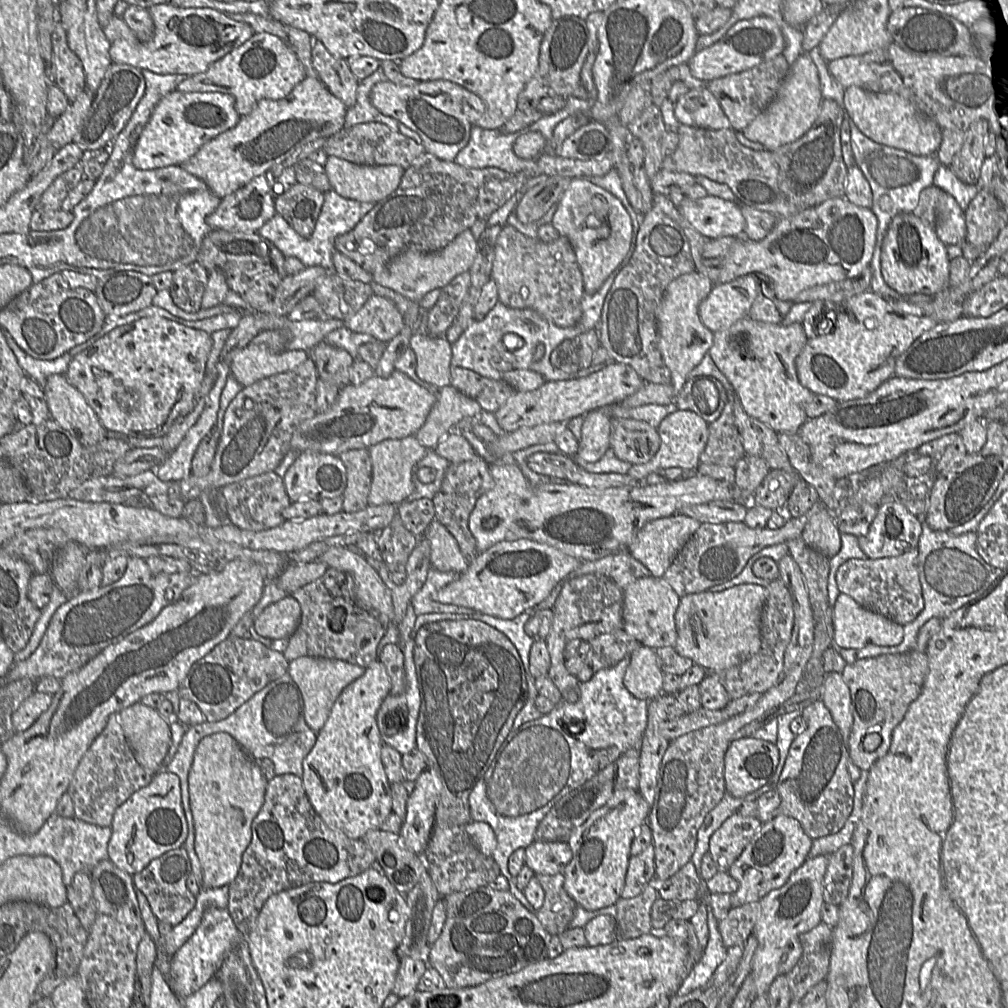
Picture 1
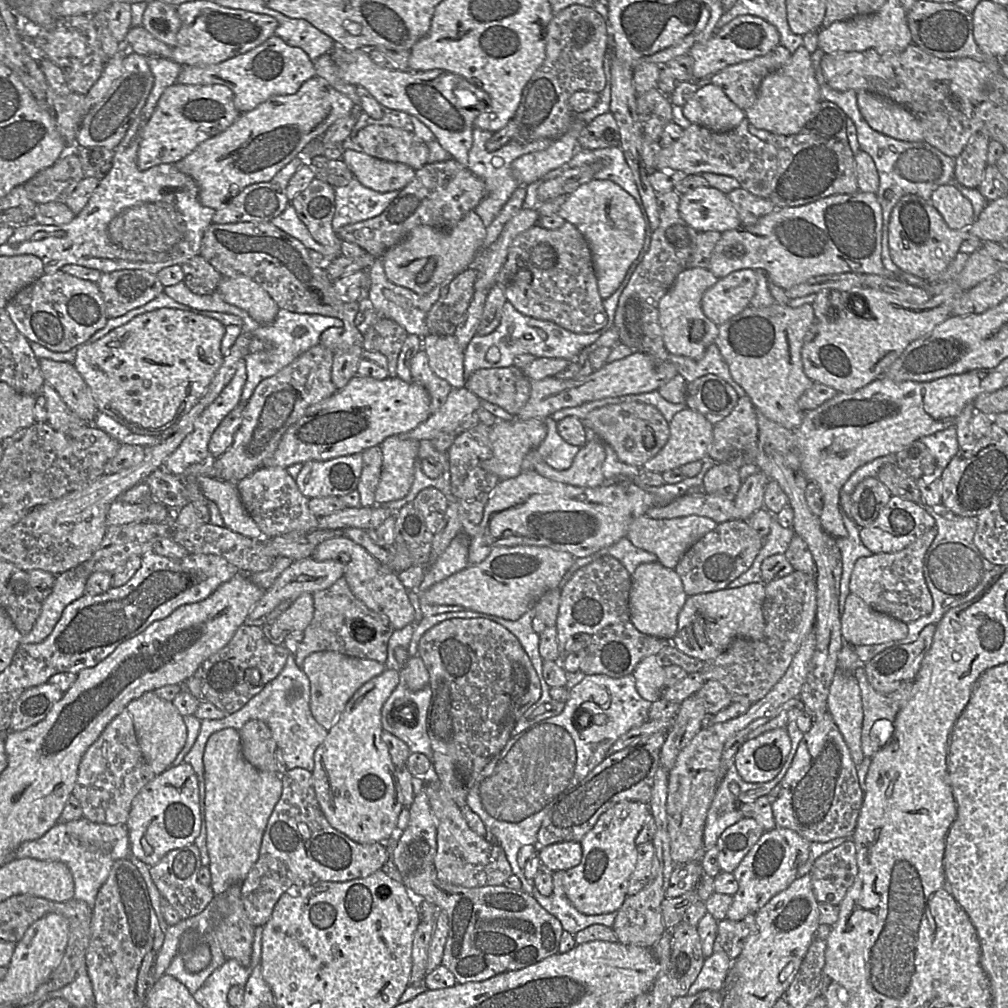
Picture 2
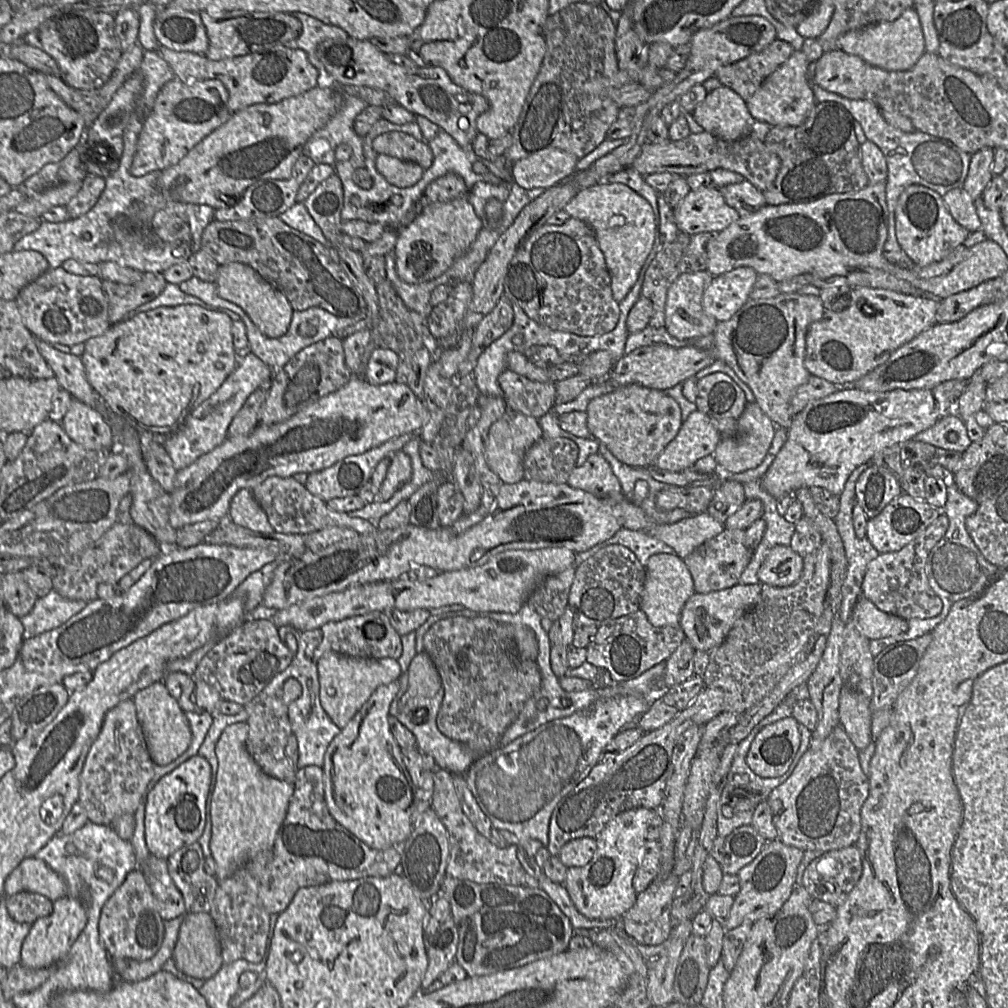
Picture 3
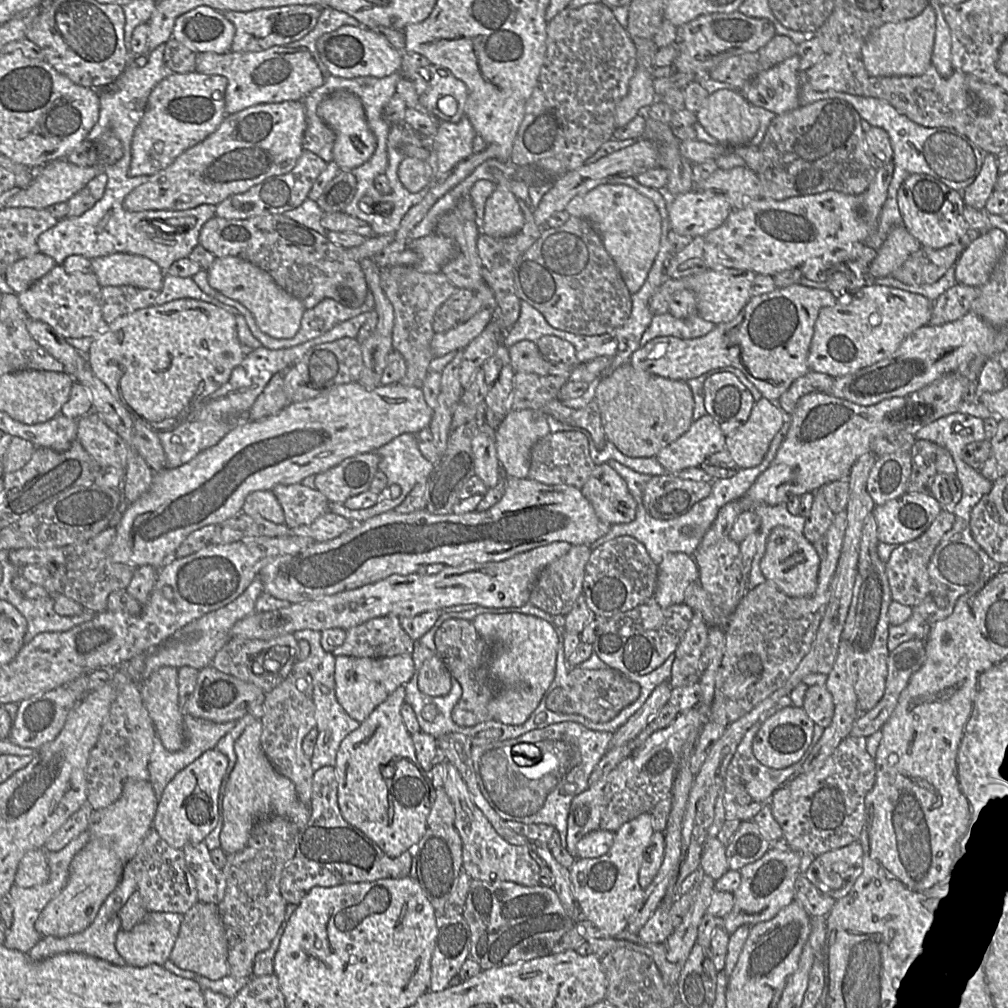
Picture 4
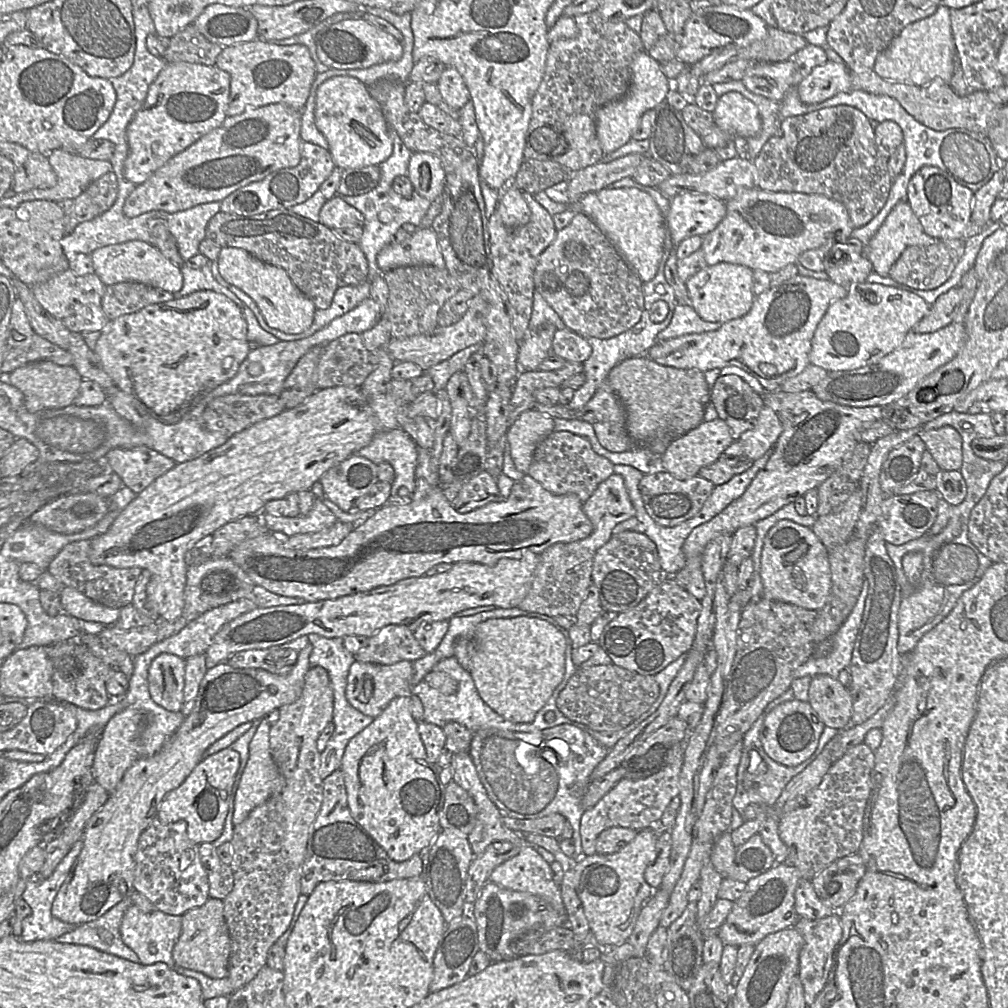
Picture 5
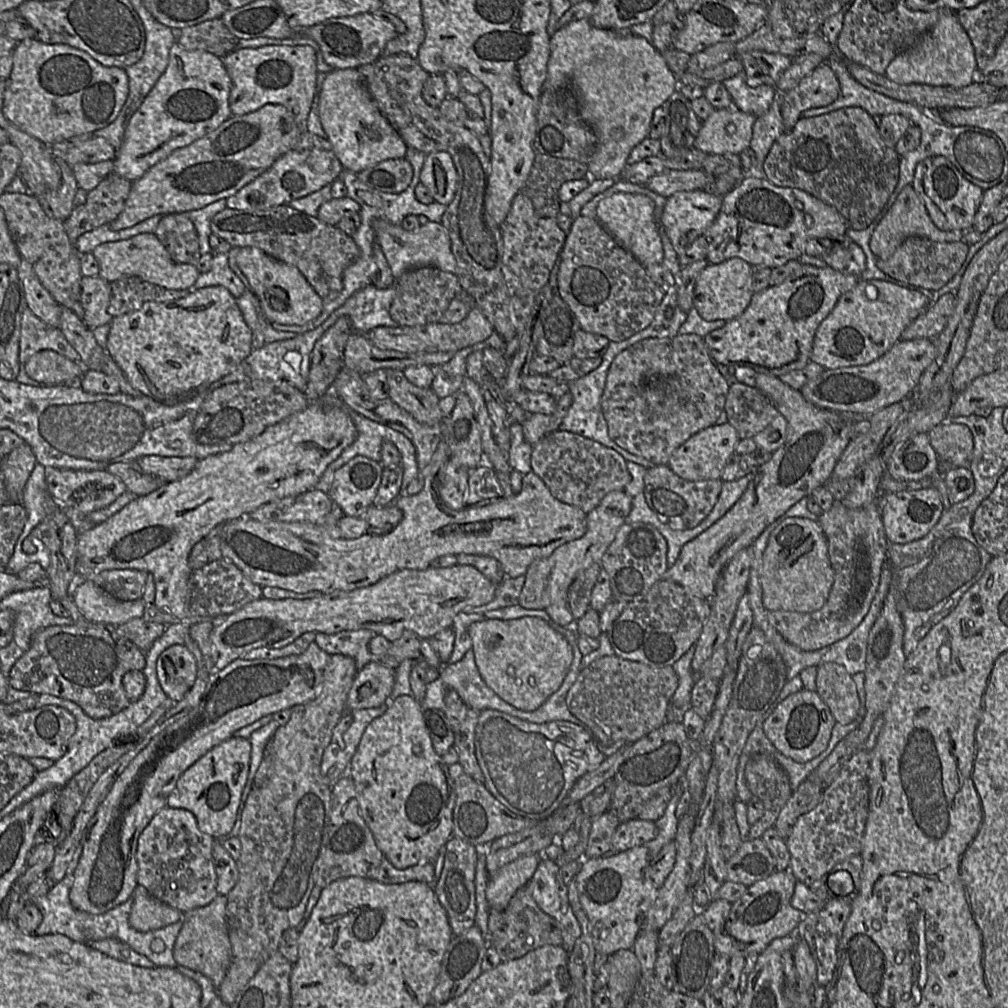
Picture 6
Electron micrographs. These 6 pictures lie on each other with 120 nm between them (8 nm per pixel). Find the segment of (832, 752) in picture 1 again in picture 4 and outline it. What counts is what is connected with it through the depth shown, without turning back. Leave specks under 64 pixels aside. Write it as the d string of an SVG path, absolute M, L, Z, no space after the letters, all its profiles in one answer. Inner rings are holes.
M849 735L840 742L837 748L826 759L824 765L818 771L809 771L809 772L801 773L793 777L791 780L789 780L786 784L778 788L773 793L769 801L769 804L772 808L772 815L781 828L781 831L787 842L788 848L794 852L799 853L802 856L800 860L801 875L805 874L811 861L817 858L818 856L847 847L853 843L860 842L860 838L864 828L865 798L867 794L871 791L874 783L875 783L875 761L870 756L870 754L866 749L866 737L854 737Z

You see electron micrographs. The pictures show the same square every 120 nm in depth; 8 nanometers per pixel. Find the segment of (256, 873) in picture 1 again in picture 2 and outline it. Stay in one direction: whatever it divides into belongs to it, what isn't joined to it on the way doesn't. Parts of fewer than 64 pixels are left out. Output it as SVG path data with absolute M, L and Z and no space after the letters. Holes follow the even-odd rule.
M285 770L280 779L282 793L263 832L258 859L240 885L244 908L255 927L266 924L281 895L291 887L364 878L390 861L383 843L356 843L329 824L316 799L311 771Z

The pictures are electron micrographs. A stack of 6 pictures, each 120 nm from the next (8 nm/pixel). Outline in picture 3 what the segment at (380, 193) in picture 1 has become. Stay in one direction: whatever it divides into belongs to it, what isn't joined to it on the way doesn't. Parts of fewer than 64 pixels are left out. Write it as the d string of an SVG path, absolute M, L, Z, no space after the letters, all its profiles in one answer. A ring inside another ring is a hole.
M378 154L375 161L377 171L388 183L399 188L415 185L425 171L419 164Z

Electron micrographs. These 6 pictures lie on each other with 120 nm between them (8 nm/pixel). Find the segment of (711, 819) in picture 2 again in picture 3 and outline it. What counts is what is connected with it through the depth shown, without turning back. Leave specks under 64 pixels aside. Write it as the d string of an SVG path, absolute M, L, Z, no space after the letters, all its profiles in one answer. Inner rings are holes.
M754 726L749 735L738 744L734 753L732 764L727 775L727 782L717 806L717 834L719 836L726 837L734 829L752 824L755 807L760 802L767 800L772 790L782 784L794 770L788 769L783 775L774 778L761 778L751 771L746 763L746 755L758 732L759 727Z

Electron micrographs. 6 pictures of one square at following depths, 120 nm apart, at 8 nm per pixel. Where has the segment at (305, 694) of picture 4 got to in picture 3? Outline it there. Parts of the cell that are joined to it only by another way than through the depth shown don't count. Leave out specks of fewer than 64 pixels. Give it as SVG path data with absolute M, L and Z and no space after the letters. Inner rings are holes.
M294 678L284 682L282 697L255 697L246 723L249 726L246 748L253 760L268 776L293 784L297 768L285 754L285 746L292 735L288 718L288 704L296 700L302 692L301 684Z

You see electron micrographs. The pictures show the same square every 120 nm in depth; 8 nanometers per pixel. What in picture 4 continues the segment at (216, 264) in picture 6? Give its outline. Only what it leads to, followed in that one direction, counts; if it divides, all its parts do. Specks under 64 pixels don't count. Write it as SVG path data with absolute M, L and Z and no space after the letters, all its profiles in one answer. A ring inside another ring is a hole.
M164 272L163 287L154 305L162 305L183 298L201 300L222 307L222 303L216 298L204 293L193 281L192 277L181 278Z

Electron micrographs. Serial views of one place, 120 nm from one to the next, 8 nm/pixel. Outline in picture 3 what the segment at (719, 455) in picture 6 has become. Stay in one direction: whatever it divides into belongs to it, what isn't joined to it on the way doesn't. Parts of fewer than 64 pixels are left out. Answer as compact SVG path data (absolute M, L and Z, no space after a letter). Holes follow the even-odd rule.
M696 410L683 421L675 438L652 465L670 472L682 472L698 459L712 455L721 437L711 418Z

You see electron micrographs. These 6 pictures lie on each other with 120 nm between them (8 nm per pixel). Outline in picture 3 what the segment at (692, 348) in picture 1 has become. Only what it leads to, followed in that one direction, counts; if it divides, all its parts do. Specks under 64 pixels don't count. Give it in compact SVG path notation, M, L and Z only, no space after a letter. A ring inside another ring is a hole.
M707 271L680 274L667 292L665 304L665 325L668 333L679 339L691 339L713 334L717 321L706 314L702 306L704 290L713 276Z

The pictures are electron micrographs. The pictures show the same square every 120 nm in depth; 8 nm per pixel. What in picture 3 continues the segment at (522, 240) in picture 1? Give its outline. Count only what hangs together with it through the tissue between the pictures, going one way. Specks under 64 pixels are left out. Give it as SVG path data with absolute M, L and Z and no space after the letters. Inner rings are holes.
M572 217L562 225L541 226L523 242L507 268L504 294L539 324L578 336L608 333L619 320L619 302L613 298L611 277L596 235L587 223Z

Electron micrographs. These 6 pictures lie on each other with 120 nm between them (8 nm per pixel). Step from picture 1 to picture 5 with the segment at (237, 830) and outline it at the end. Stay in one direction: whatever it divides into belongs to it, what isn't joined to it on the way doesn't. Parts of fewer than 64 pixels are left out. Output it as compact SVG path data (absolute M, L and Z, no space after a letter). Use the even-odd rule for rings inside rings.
M261 719L256 732L249 743L248 760L240 776L237 789L233 797L232 823L239 825L257 806L277 795L285 786L286 780L275 764L269 748L269 731L271 724Z

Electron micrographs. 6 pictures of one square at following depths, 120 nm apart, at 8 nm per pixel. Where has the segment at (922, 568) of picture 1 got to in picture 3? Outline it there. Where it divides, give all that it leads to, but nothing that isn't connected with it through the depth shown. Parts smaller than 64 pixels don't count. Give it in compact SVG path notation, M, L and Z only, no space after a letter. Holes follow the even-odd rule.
M953 472L943 478L948 486L947 501L942 513L949 519L949 526L945 535L931 549L926 562L926 575L932 590L943 602L941 612L932 618L911 618L908 621L909 628L906 632L870 640L869 648L873 657L877 656L886 647L900 641L921 637L941 623L948 615L951 606L962 599L975 597L981 594L985 588L999 575L1000 568L990 563L974 544L966 528L966 519L975 513L980 504L963 494L954 483Z

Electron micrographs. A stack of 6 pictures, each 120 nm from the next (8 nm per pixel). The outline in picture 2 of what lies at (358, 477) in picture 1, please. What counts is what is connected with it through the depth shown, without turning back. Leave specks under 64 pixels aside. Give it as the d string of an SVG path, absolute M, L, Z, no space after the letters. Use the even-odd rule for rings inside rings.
M380 446L366 449L362 458L363 468L356 490L360 494L361 507L369 507L376 504L375 491L382 472L383 457Z

